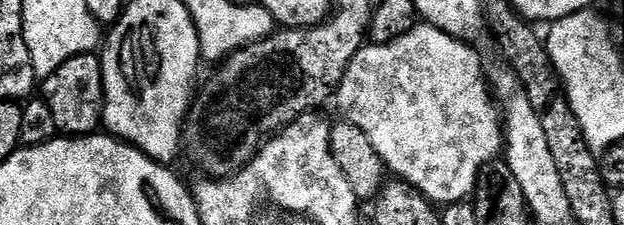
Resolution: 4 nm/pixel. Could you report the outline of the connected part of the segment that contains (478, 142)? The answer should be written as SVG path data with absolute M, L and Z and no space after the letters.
M420 22L415 28L410 29L405 36L394 42L389 44L369 43L361 48L354 59L348 63L346 74L334 93L334 104L340 107L339 115L354 126L358 126L358 130L362 130L362 134L366 134L366 138L370 138L370 146L374 146L374 150L378 150L385 169L393 177L407 181L421 196L436 206L447 206L460 201L467 201L476 191L476 179L482 166L497 159L502 152L502 116L494 103L494 96L490 91L486 72L484 76L484 64L480 61L479 54L472 48L475 47L471 43L433 28L431 24Z

